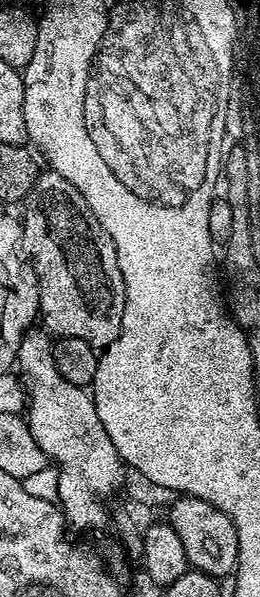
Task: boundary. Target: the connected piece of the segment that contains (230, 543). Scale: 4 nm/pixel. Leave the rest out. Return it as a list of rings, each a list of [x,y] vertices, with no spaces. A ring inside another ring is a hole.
[[[179,496],[169,507],[170,526],[176,530],[185,546],[185,556],[188,558],[190,569],[199,570],[216,580],[226,579],[234,575],[235,565],[239,559],[239,545],[237,544],[237,528],[225,512],[213,508],[200,498]]]

